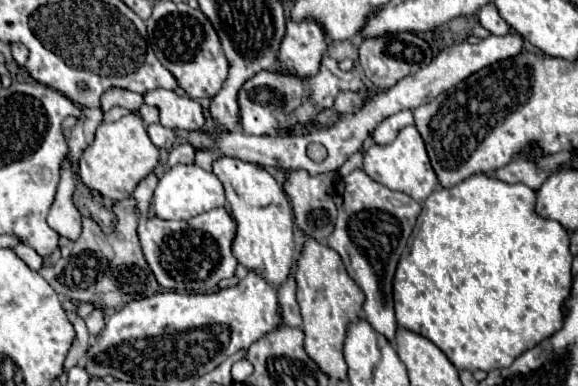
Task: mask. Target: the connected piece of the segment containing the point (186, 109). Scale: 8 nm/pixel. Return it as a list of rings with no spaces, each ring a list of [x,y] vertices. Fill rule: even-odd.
[[[152,90],[144,96],[146,104],[160,110],[160,124],[166,128],[198,130],[204,126],[204,110],[198,100],[188,96],[178,96],[172,90]]]

